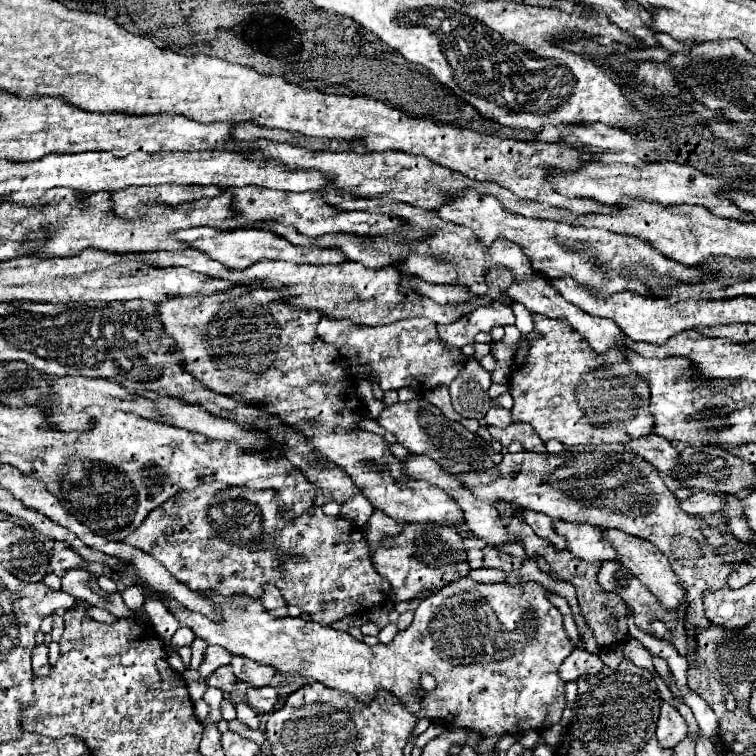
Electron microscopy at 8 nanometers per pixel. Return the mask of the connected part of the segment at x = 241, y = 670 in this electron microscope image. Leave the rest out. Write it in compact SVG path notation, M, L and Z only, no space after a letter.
M236 654L232 656L230 666L236 672L238 680L244 680L252 686L266 686L274 676L272 666L260 666L258 662L248 662L248 658L240 658Z

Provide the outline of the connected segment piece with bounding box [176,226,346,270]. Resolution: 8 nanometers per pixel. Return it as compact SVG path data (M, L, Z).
M198 226L198 228L190 228L190 230L178 230L176 238L186 242L190 248L196 248L204 254L208 254L212 260L222 262L226 268L230 270L244 270L260 260L286 260L286 262L296 262L296 264L338 264L344 262L344 254L336 248L300 248L290 244L286 238L270 232L270 230L256 230L256 228L248 228L248 230L216 230L216 228L208 228L208 226Z

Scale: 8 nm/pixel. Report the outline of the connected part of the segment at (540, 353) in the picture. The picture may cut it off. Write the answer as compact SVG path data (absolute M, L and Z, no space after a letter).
M534 314L534 322L536 322L536 326L534 326L532 334L520 338L518 352L516 352L516 358L514 358L514 368L512 368L512 378L510 378L510 382L512 382L512 398L514 398L512 422L528 422L544 442L556 438L556 440L560 440L560 442L566 444L566 446L578 446L578 444L594 444L594 446L596 446L596 444L604 444L604 442L608 442L608 444L610 444L610 442L628 442L628 440L632 440L632 438L640 438L640 436L646 436L646 434L652 432L654 422L652 422L650 410L644 410L644 406L648 406L648 398L650 398L650 396L648 396L648 384L646 384L642 378L638 378L638 376L628 368L628 364L626 364L624 356L620 354L620 350L614 348L614 350L608 350L606 354L596 354L596 352L590 348L590 344L588 344L580 334L576 334L566 322L562 322L562 320L552 320L552 318L544 318L544 316L540 316L540 314Z

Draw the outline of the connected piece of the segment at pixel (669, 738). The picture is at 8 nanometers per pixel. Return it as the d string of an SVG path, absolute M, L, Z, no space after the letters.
M662 702L658 728L656 728L658 742L664 748L674 748L686 736L686 732L688 732L688 728L686 728L686 722L680 716L680 712L674 706L670 706L668 702Z

